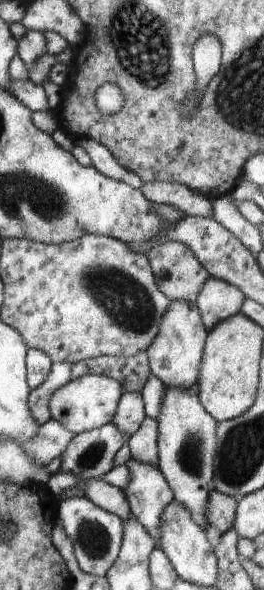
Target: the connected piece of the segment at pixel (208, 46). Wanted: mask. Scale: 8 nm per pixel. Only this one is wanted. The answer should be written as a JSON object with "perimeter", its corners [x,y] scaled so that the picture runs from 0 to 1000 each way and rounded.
{"perimeter":[[[761,59],[754,73],[739,73],[739,100],[731,100],[739,127],[754,127],[754,147],[769,151],[777,141],[822,124],[830,117],[830,73],[811,59]]]}

